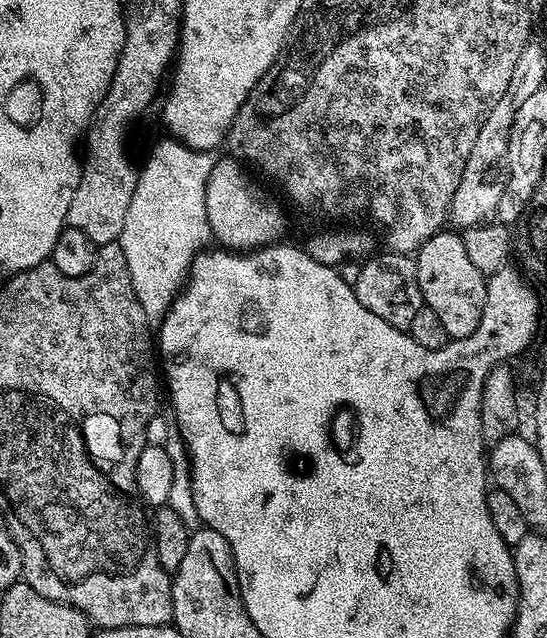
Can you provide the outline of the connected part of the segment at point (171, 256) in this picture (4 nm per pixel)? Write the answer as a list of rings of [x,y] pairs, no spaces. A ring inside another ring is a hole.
[[[168,135],[162,138],[154,143],[153,154],[146,159],[145,166],[140,166],[137,186],[131,195],[131,205],[127,207],[119,238],[123,259],[127,259],[127,271],[131,275],[131,287],[135,287],[135,295],[150,319],[160,319],[169,312],[173,298],[181,292],[193,268],[193,260],[211,241],[205,184],[215,164],[214,154],[203,149],[189,149]]]

